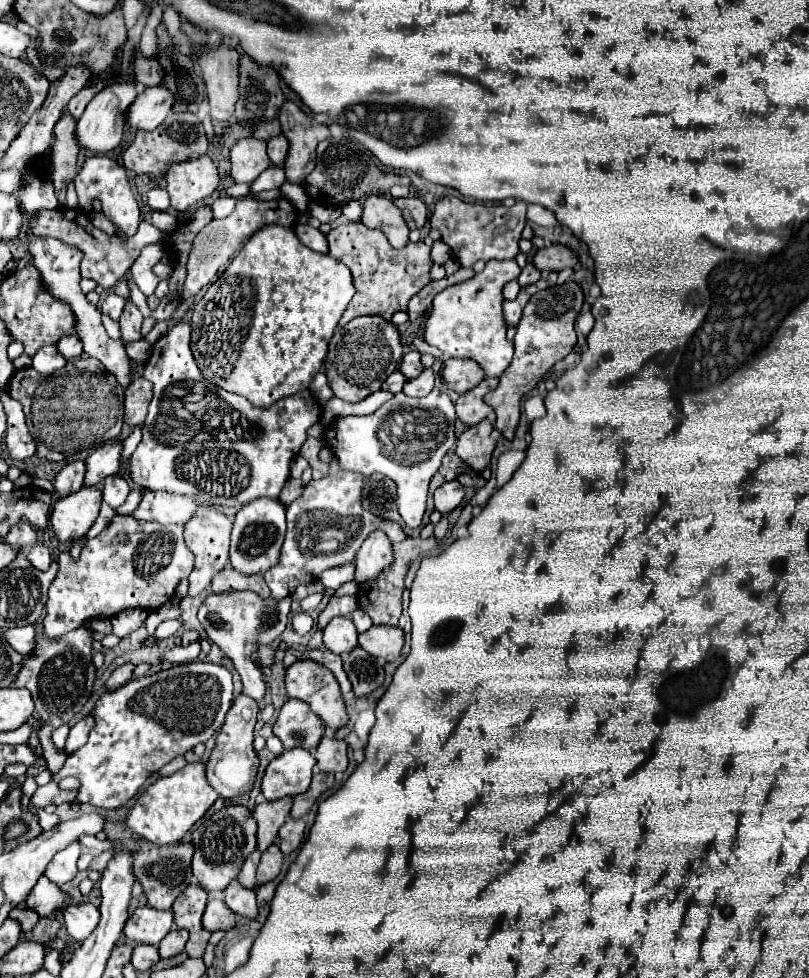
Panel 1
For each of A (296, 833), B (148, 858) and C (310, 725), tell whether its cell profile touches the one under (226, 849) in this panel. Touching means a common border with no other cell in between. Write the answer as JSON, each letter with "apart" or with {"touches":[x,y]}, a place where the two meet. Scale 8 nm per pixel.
{"A":"apart","B":{"touches":[191,862]},"C":"apart"}

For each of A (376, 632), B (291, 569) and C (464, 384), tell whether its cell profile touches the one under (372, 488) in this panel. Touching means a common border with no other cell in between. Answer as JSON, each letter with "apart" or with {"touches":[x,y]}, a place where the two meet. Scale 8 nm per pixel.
{"A":"apart","B":{"touches":[361,497]},"C":"apart"}

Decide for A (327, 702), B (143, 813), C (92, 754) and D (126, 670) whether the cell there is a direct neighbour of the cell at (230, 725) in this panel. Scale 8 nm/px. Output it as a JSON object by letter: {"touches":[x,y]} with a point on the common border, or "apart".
{"A":"apart","B":{"touches":[208,781]},"C":{"touches":[224,717]},"D":"apart"}

